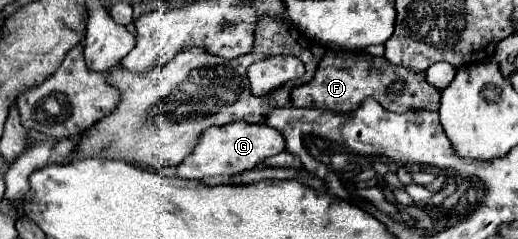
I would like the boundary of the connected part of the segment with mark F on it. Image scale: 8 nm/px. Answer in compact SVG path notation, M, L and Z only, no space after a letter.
M349 51L349 69L347 69L347 57L345 53L327 53L321 59L321 65L315 73L315 77L299 85L291 91L291 103L295 107L319 107L319 109L333 109L337 113L351 113L359 107L359 103L365 97L377 99L385 109L403 113L411 107L417 109L439 109L441 91L427 83L425 71L413 71L409 67L391 67L385 57L371 57L363 51Z

